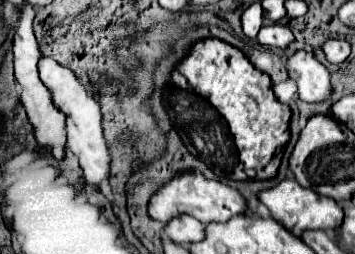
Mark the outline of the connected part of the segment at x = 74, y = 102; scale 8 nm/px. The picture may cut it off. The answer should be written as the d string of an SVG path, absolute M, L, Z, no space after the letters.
M42 56L38 60L38 72L40 72L40 80L50 90L54 106L66 116L66 146L78 158L86 182L100 188L100 184L108 180L108 154L102 136L102 124L100 124L102 114L98 102L92 98L92 94L86 90L86 86L78 80L78 76L70 68L58 64L48 56Z

